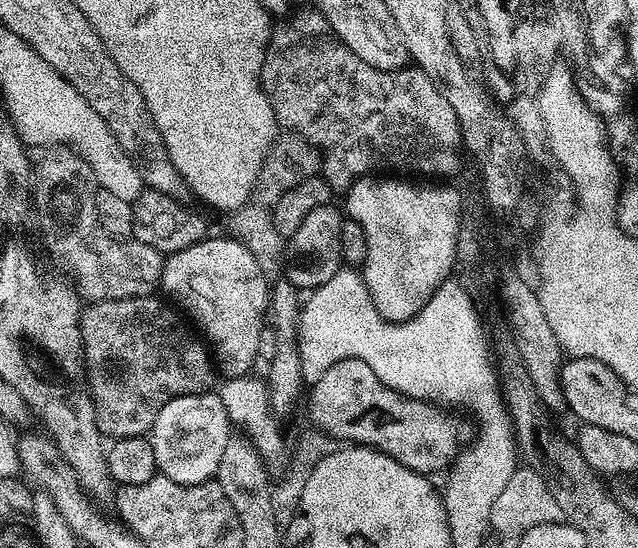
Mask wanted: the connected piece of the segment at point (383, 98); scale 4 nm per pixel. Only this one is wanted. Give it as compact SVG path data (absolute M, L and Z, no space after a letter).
M316 18L307 20L305 24L297 23L294 27L289 27L286 31L279 32L278 35L276 32L272 36L271 46L266 51L265 60L261 66L261 87L265 90L265 95L273 107L273 115L278 124L286 132L302 135L311 146L317 148L320 152L321 165L319 171L325 181L332 187L332 190L334 192L341 191L340 193L348 192L357 180L372 176L374 173L384 172L381 170L384 169L385 163L389 167L398 167L399 170L406 171L409 174L406 176L409 177L417 177L413 175L455 174L457 166L461 163L461 155L463 156L463 136L458 112L455 110L454 104L447 98L446 92L434 80L430 79L429 74L416 65L408 65L409 67L405 68L402 66L400 69L392 71L380 71L371 65L367 65L367 61L363 61L355 53L351 53L351 49L347 49L347 45L342 39L338 39L336 35L327 30L324 18Z

